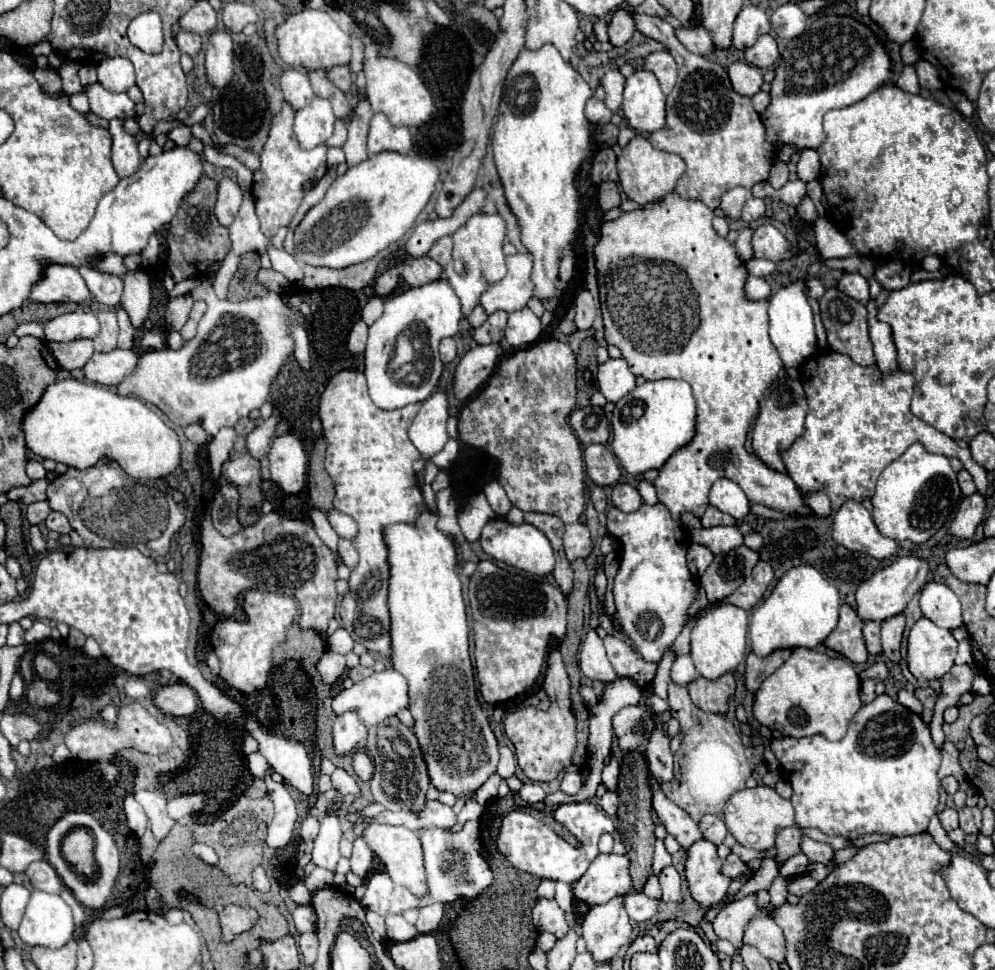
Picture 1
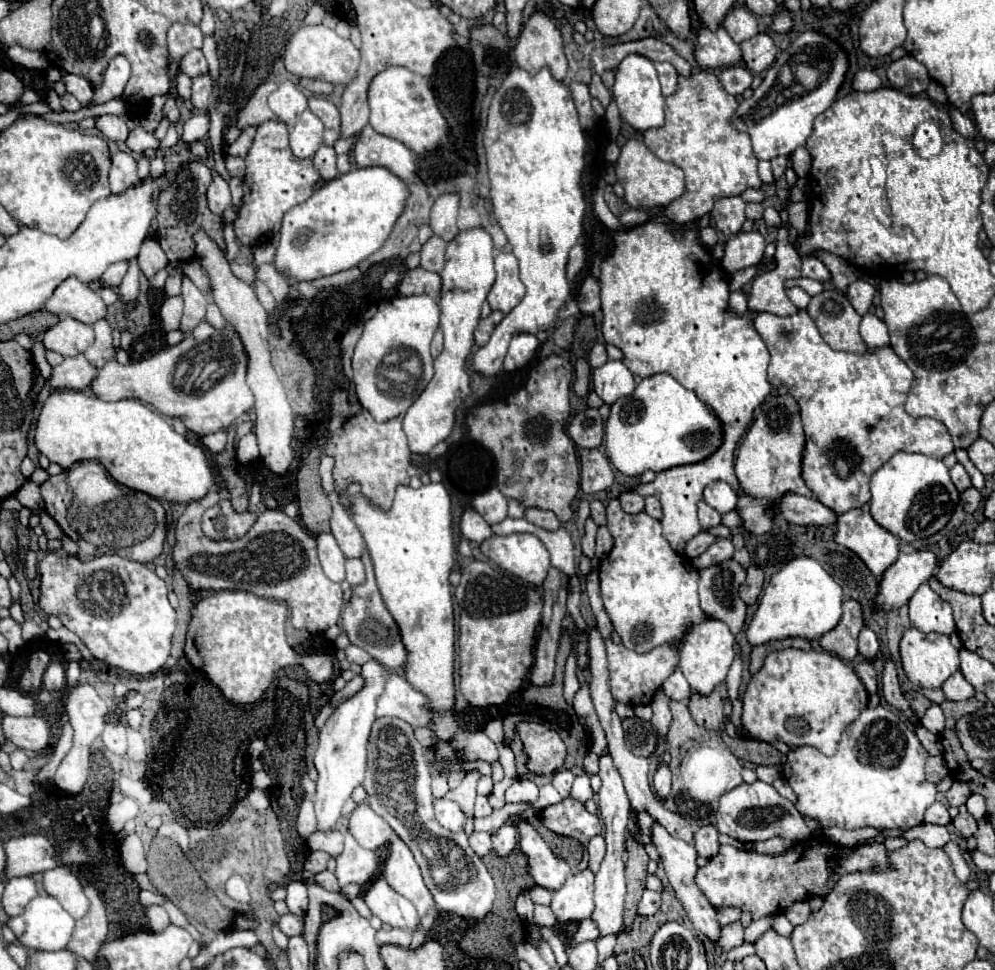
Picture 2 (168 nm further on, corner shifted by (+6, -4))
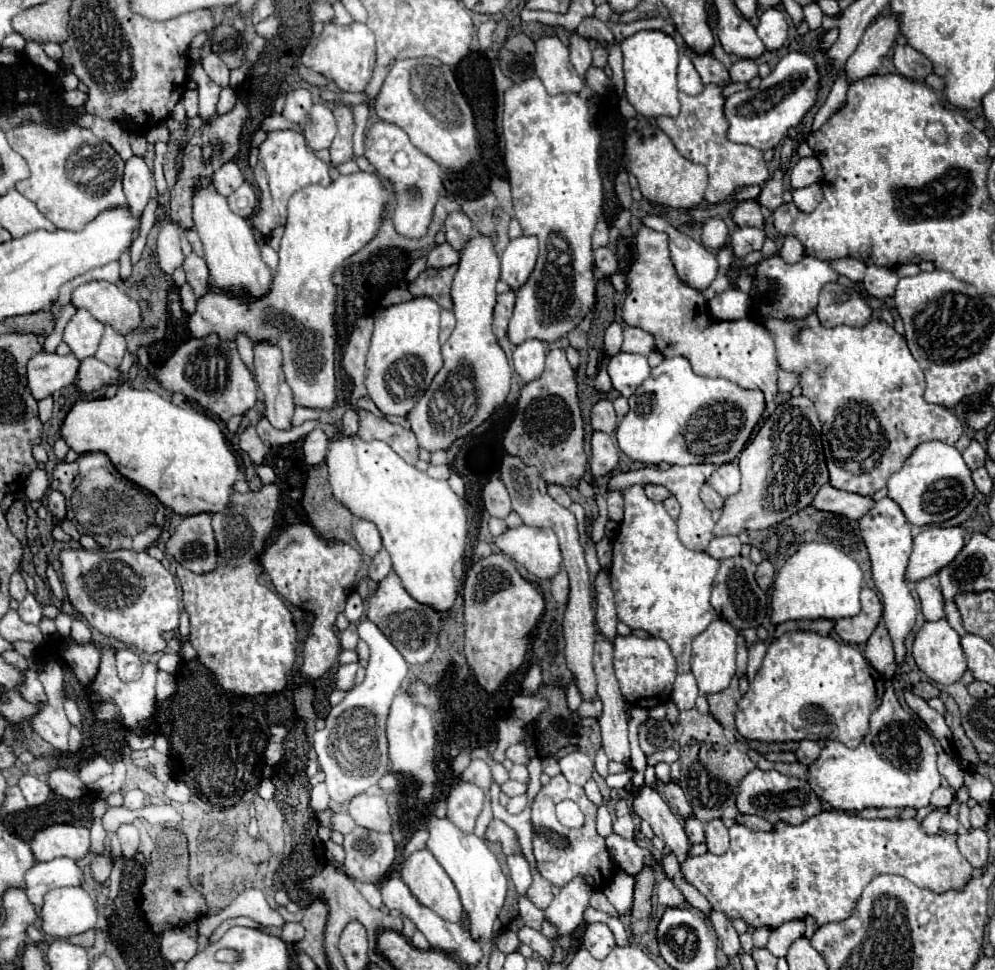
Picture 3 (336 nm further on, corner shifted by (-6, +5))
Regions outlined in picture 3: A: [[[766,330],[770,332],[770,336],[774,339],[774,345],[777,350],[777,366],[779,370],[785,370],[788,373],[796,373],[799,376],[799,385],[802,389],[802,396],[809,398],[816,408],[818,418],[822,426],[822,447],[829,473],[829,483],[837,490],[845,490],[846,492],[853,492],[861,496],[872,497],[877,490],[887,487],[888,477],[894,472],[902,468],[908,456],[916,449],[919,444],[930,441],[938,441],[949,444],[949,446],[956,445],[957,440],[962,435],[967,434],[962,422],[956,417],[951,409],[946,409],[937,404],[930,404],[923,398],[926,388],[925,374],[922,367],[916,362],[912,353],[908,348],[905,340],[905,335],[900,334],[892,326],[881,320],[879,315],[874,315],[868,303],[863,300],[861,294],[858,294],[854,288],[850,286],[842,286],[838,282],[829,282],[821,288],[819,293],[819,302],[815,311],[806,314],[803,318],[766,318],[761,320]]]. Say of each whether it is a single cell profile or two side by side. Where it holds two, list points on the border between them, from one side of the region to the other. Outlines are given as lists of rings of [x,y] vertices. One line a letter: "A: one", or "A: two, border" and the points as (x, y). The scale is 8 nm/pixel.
A: two, border (815, 310), (818, 320), (826, 327), (840, 324), (859, 327), (864, 325), (874, 315)

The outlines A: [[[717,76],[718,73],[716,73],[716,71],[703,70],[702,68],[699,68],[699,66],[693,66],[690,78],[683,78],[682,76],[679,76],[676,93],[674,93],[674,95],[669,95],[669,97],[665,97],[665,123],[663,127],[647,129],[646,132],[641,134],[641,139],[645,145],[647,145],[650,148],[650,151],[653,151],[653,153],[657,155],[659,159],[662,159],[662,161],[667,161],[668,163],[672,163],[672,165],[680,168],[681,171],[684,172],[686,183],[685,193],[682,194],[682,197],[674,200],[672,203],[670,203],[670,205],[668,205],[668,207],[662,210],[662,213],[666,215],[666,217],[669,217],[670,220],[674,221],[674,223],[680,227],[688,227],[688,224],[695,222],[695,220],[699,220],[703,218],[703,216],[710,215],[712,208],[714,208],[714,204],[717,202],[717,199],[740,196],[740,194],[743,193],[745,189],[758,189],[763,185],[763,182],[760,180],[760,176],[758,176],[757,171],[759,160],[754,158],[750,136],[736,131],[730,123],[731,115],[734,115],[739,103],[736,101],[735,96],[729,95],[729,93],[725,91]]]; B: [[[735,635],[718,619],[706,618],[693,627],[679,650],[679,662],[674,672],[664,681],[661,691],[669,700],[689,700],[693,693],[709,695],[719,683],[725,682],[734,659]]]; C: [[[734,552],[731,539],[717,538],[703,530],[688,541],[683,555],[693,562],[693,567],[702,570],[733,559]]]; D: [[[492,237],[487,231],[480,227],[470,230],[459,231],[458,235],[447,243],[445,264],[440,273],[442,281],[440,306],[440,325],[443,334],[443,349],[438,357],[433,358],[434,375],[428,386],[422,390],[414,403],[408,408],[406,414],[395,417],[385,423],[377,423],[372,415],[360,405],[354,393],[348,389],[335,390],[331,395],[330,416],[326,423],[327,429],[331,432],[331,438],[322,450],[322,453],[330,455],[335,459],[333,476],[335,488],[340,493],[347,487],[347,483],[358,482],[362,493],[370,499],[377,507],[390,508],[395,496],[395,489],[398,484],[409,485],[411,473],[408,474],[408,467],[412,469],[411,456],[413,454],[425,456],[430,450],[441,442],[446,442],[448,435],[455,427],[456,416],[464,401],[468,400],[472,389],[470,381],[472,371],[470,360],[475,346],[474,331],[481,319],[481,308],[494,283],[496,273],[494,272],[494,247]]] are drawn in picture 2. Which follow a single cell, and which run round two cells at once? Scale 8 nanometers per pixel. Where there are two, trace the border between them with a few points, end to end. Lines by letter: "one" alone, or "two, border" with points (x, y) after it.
A: one
B: two, border (677, 668), (685, 680), (693, 692)
C: two, border (717, 538), (704, 550), (691, 560)
D: two, border (403, 416), (402, 430), (406, 437), (407, 446), (413, 453)

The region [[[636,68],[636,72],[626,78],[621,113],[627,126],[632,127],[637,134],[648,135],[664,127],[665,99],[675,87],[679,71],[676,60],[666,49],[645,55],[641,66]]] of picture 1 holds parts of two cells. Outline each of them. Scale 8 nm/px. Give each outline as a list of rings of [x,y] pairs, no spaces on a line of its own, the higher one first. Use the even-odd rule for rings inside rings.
[[[668,50],[653,51],[645,55],[640,67],[643,71],[649,71],[656,76],[664,96],[670,95],[677,82],[679,71],[676,60]]]
[[[636,68],[636,72],[626,78],[621,113],[627,126],[637,134],[648,135],[664,127],[666,96],[656,76]]]

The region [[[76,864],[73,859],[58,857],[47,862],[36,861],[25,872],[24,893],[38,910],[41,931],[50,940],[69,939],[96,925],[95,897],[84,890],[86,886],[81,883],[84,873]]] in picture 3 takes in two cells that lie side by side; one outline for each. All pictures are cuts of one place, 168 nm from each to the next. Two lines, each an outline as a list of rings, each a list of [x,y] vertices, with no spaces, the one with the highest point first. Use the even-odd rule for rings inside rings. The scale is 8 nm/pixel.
[[[66,857],[54,858],[47,862],[36,861],[25,872],[23,890],[30,903],[39,910],[46,893],[50,890],[82,885],[84,873],[76,864],[73,859]]]
[[[84,885],[61,887],[46,893],[38,910],[46,938],[69,939],[96,925],[95,897],[84,888]]]

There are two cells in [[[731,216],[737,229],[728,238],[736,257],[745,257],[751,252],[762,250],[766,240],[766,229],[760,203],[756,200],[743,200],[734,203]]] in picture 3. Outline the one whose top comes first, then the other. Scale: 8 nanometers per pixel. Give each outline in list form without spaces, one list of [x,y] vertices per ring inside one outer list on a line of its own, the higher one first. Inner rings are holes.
[[[743,200],[734,203],[731,216],[737,227],[753,226],[765,229],[765,222],[760,203],[756,200]]]
[[[753,226],[737,227],[731,237],[728,238],[728,244],[732,247],[736,257],[745,257],[751,252],[762,250],[766,240],[766,229]]]

